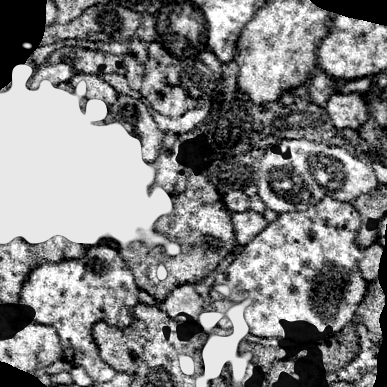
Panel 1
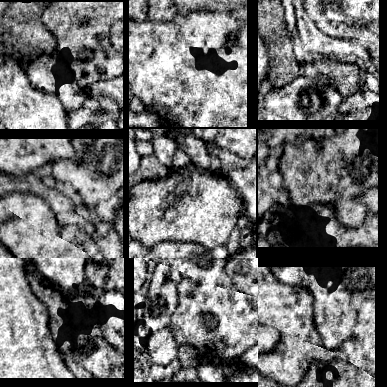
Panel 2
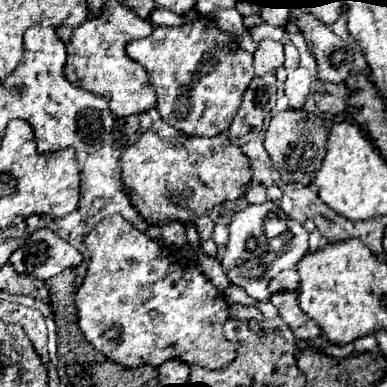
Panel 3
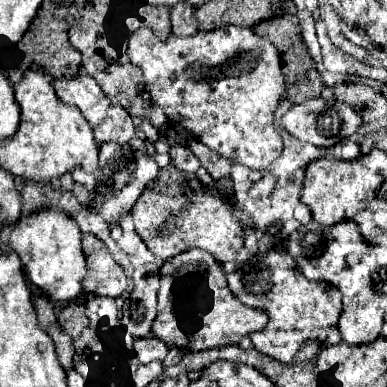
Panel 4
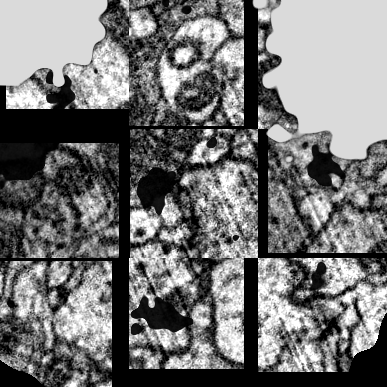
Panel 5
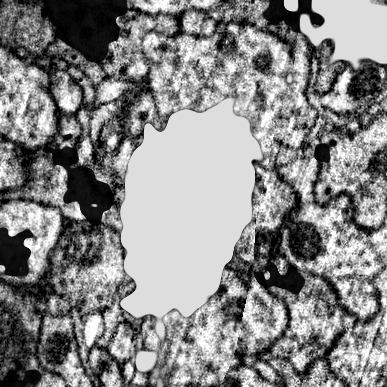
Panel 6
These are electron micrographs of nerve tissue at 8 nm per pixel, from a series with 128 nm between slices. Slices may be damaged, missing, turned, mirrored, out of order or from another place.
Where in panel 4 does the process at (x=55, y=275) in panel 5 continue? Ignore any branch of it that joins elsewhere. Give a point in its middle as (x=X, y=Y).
(x=147, y=349)

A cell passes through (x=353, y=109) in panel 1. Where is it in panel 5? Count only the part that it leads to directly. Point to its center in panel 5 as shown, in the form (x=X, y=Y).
(x=142, y=23)

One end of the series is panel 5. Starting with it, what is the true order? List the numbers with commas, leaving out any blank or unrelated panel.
5, 1, 6, 3, 2, 4

